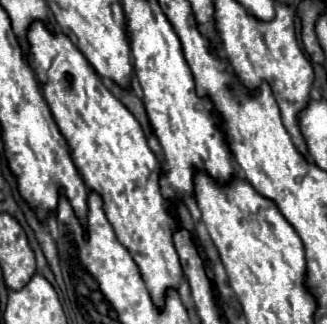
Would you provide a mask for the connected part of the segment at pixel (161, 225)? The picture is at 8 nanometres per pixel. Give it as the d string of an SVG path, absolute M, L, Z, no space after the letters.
M35 19L29 29L27 29L27 41L29 41L29 51L31 51L31 61L33 69L37 73L37 79L41 83L45 101L49 103L49 109L65 135L73 161L77 169L81 171L81 177L85 179L85 185L103 197L103 209L113 225L117 239L129 249L133 255L143 281L147 283L147 289L155 301L157 307L163 307L165 291L169 287L179 287L181 283L181 265L179 257L173 245L173 229L177 223L169 217L167 213L167 203L161 195L159 189L159 175L161 175L161 165L155 153L147 145L147 137L137 123L137 119L127 111L127 107L113 97L113 93L105 87L103 79L97 75L97 71L89 65L85 55L63 35L59 29L47 29L45 21Z

